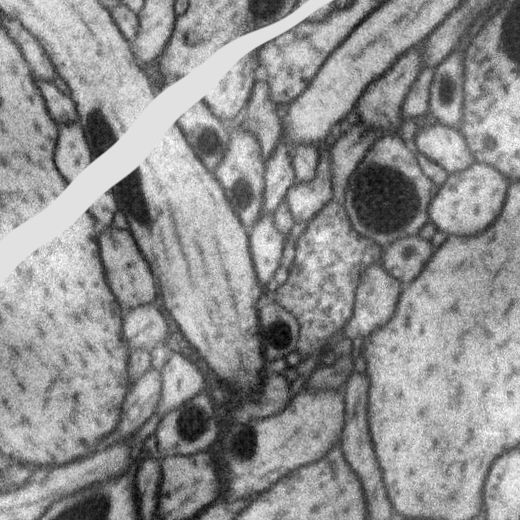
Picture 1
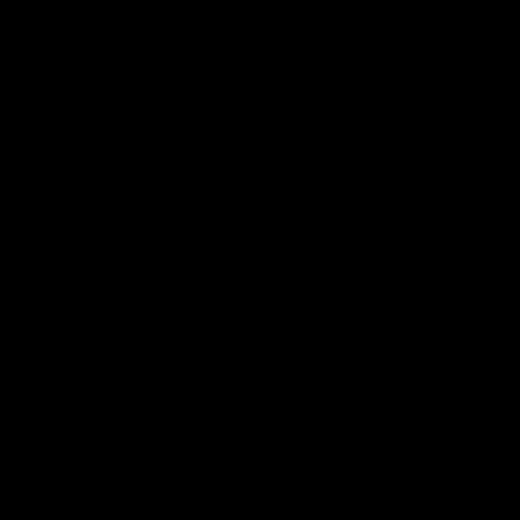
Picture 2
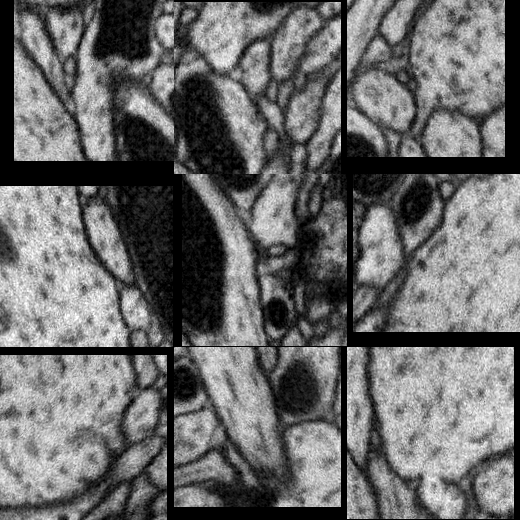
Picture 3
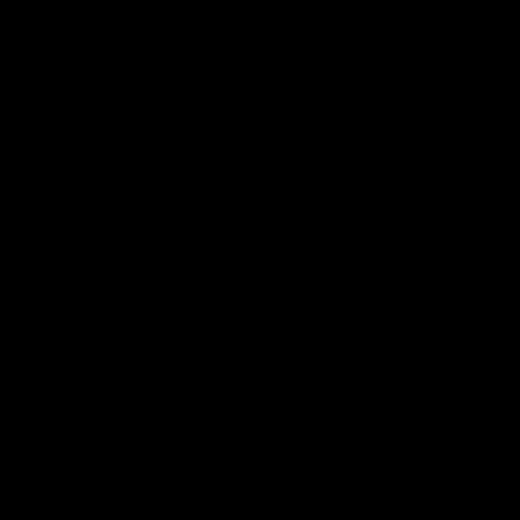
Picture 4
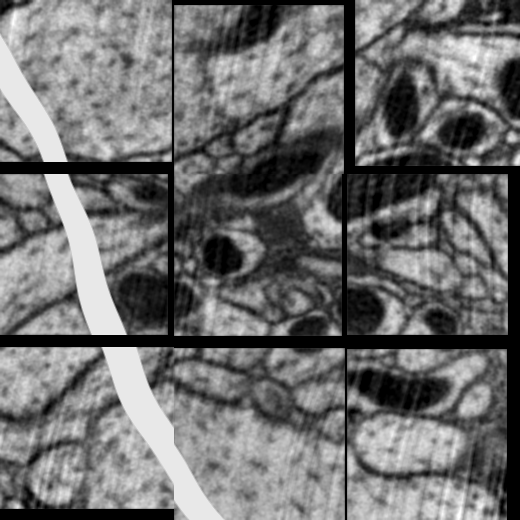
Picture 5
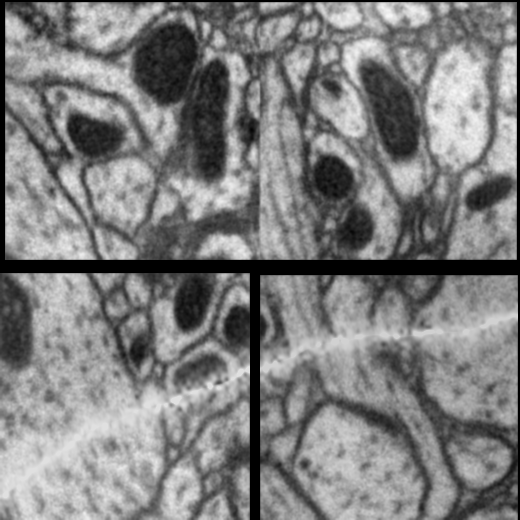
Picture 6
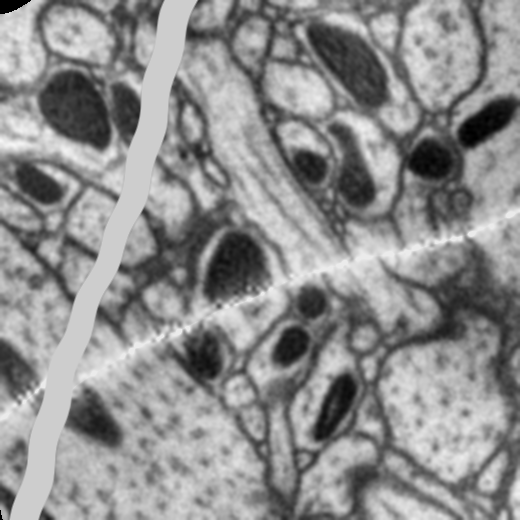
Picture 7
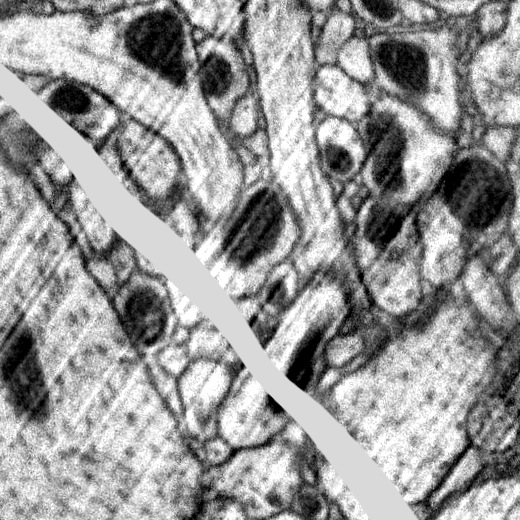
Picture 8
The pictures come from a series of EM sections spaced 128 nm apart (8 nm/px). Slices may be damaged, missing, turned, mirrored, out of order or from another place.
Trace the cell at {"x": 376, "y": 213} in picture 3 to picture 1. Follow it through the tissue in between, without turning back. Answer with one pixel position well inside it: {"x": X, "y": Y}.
{"x": 377, "y": 296}

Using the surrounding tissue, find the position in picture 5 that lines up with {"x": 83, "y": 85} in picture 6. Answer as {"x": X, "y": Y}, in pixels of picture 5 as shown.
{"x": 450, "y": 58}

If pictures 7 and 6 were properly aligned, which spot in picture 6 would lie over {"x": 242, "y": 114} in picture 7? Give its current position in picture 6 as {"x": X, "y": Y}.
{"x": 279, "y": 117}

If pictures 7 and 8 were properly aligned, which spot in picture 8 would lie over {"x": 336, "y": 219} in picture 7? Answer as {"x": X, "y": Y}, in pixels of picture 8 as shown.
{"x": 351, "y": 220}

